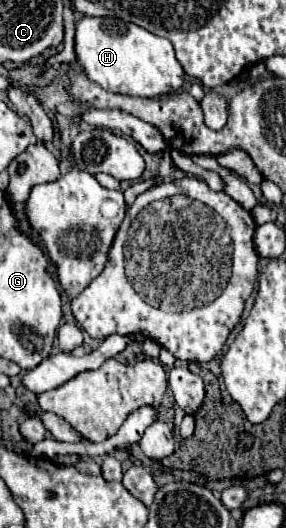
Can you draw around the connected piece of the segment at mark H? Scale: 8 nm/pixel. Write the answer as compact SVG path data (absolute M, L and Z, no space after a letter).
M84 16L76 24L76 54L88 78L110 92L156 98L176 92L184 84L184 68L176 60L172 44L166 38L118 18Z

